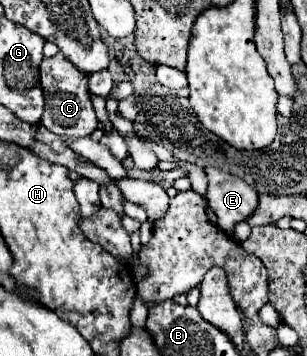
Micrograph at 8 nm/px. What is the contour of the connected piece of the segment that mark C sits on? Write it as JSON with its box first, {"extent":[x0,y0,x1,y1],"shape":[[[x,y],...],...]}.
{"extent":[40,54,98,140],"shape":[[[56,54],[54,58],[44,58],[40,62],[40,86],[46,98],[42,124],[64,140],[76,140],[76,138],[90,136],[98,128],[98,120],[96,120],[94,108],[90,102],[86,78],[88,76],[78,72],[74,64],[68,62],[62,54]]]}

